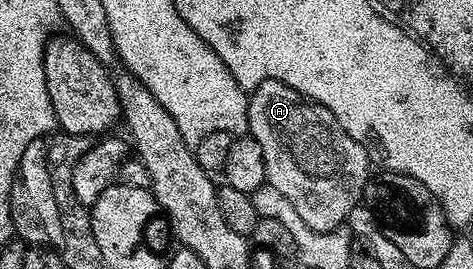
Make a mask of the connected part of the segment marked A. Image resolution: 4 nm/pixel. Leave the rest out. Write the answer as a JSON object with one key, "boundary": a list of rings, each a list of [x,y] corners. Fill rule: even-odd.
{"boundary":[[[264,81],[250,93],[248,133],[262,147],[267,184],[282,191],[314,231],[341,228],[350,211],[361,204],[370,180],[369,155],[317,101],[309,101],[281,81]]]}

